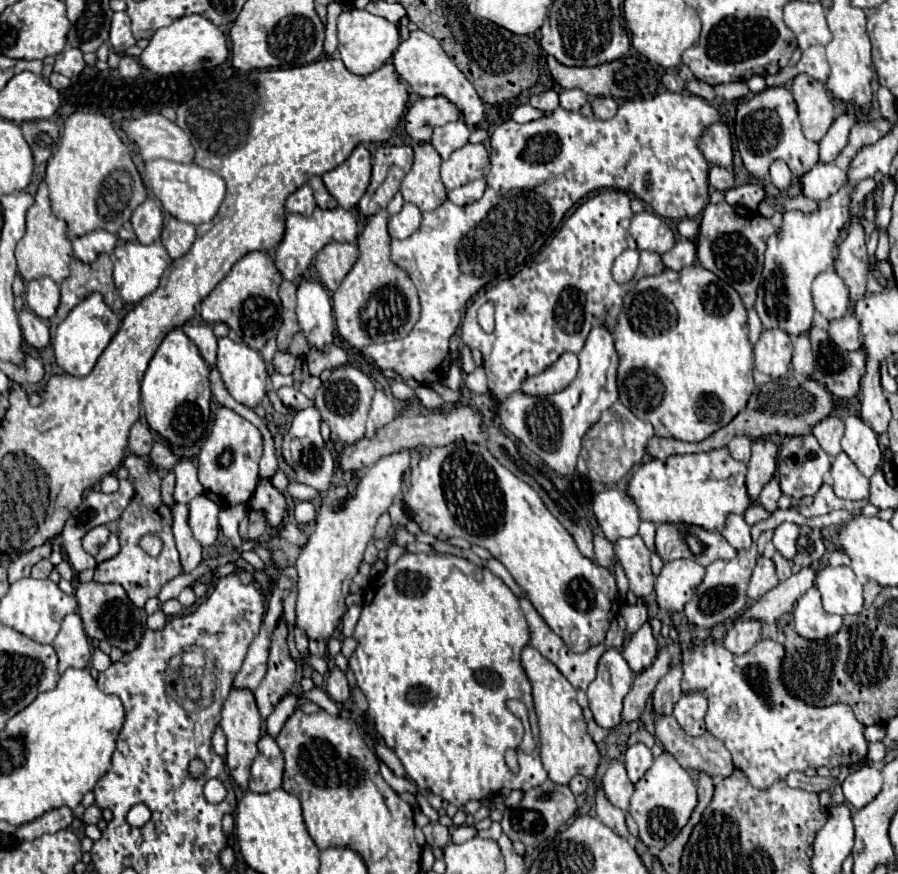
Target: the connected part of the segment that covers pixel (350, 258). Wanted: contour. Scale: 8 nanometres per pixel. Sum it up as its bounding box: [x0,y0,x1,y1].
[316,242,358,292]

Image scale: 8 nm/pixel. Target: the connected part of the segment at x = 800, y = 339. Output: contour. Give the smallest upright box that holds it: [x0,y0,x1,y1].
[792,334,814,376]

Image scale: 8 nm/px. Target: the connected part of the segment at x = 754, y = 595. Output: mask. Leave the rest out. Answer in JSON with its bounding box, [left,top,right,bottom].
[748,556,778,600]

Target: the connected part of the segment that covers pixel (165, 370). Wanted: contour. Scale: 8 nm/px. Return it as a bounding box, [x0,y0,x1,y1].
[142,328,210,446]

